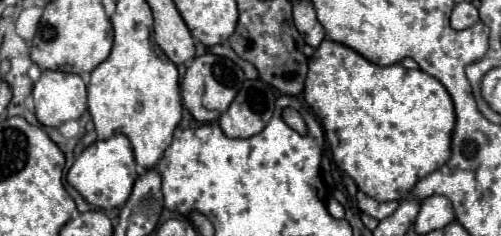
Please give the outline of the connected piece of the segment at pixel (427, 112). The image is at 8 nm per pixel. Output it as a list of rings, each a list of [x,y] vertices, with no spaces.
[[[323,40],[309,58],[305,102],[321,122],[337,166],[355,180],[359,190],[379,202],[409,196],[421,178],[441,168],[451,156],[451,136],[455,128],[453,100],[447,88],[423,70],[407,70],[401,64],[377,66],[343,44]]]

